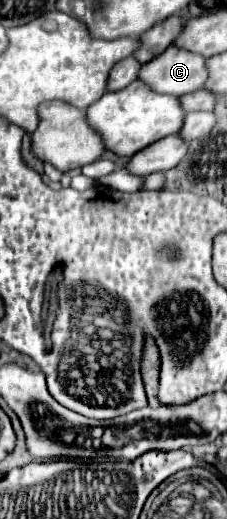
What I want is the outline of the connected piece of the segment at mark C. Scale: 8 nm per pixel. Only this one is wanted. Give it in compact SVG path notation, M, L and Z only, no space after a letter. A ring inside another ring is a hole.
M177 45L167 47L155 61L143 65L141 73L141 81L151 85L151 89L171 95L199 91L205 87L207 77L207 59Z

